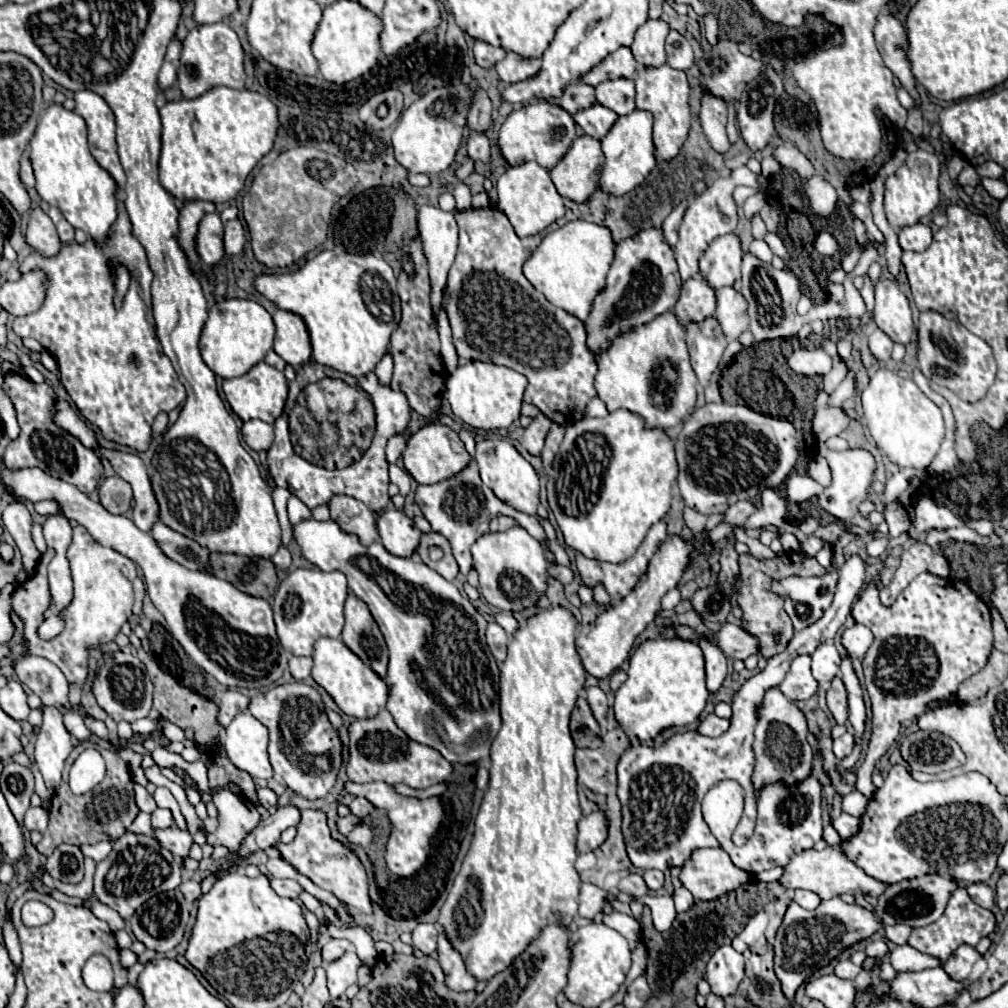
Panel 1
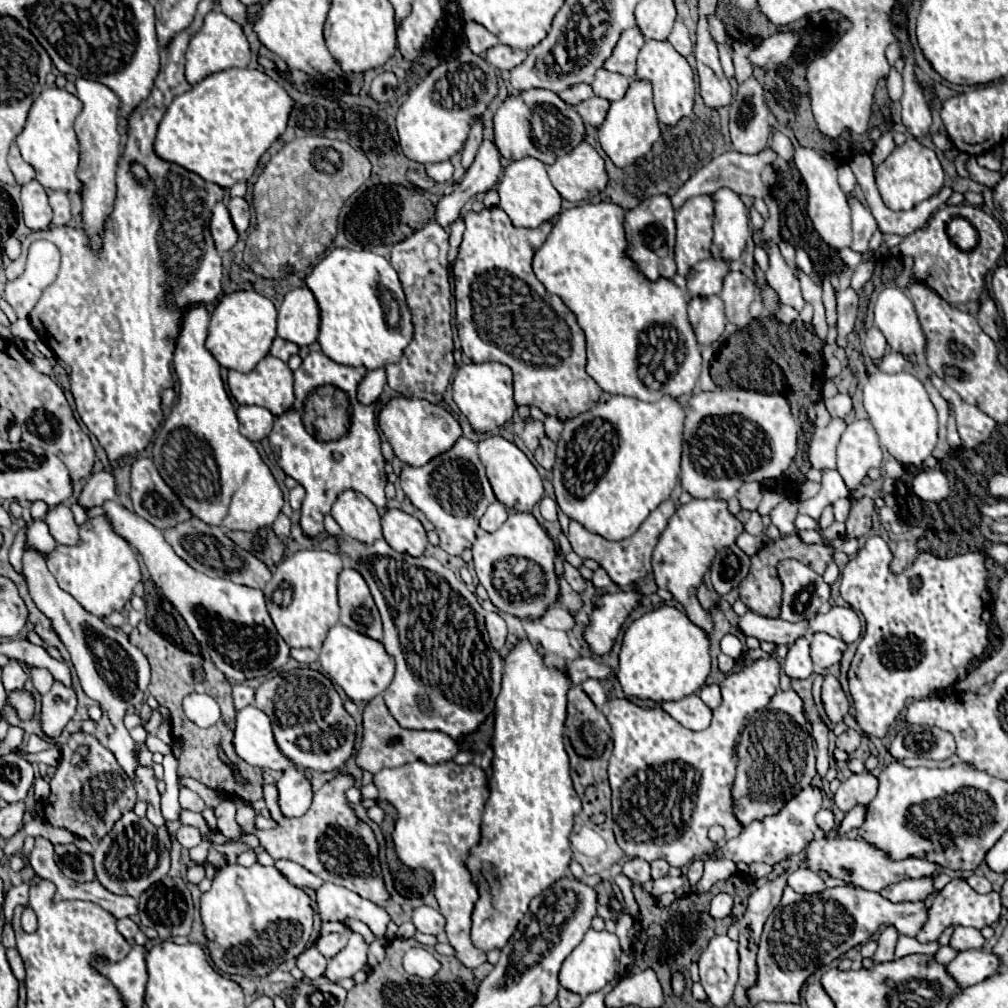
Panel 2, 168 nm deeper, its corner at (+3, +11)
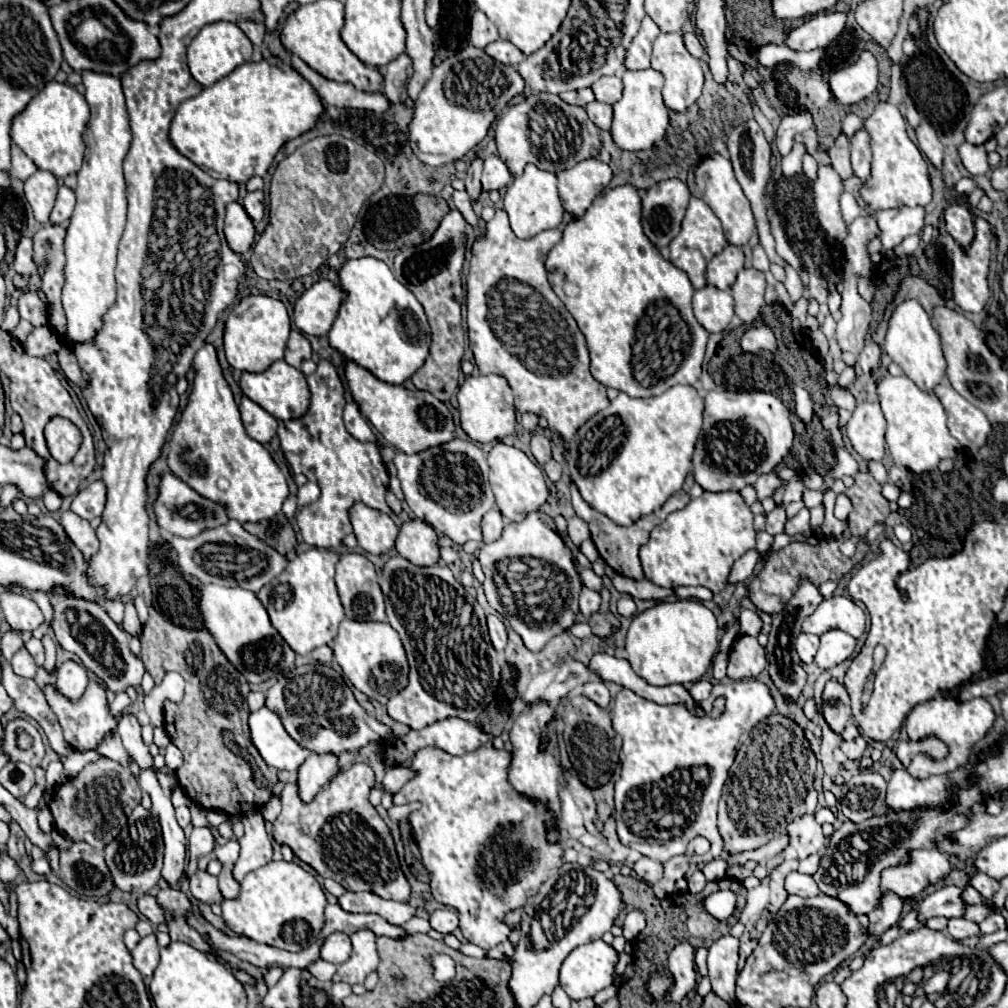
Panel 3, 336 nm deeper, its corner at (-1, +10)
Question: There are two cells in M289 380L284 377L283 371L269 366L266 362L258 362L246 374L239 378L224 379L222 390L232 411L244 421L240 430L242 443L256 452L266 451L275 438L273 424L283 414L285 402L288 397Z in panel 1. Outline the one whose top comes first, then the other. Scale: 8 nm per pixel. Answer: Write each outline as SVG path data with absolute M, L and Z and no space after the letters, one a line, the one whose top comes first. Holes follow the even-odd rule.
M262 361L239 378L224 379L222 390L228 404L238 418L244 422L257 419L273 425L276 419L283 414L288 397L288 384L289 380L284 377L283 371L277 370L277 368Z
M248 420L244 422L240 430L242 443L246 443L249 448L256 452L266 451L272 445L275 438L273 425L266 424L262 420Z

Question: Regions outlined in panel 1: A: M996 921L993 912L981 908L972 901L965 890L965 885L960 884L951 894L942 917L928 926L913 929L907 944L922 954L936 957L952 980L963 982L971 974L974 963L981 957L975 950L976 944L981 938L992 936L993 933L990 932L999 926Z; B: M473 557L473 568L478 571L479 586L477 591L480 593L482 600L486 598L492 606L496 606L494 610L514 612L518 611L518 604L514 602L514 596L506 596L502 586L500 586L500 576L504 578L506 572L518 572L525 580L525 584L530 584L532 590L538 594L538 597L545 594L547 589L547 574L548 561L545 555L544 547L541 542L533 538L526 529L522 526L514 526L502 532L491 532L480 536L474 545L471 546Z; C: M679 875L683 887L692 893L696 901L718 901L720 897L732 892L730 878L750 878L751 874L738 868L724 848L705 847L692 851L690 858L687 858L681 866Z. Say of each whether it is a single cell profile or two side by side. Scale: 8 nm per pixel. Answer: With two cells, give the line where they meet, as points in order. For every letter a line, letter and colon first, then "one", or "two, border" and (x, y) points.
A: two, border (974, 947), (966, 944), (960, 945), (947, 958), (944, 965)
B: one
C: one

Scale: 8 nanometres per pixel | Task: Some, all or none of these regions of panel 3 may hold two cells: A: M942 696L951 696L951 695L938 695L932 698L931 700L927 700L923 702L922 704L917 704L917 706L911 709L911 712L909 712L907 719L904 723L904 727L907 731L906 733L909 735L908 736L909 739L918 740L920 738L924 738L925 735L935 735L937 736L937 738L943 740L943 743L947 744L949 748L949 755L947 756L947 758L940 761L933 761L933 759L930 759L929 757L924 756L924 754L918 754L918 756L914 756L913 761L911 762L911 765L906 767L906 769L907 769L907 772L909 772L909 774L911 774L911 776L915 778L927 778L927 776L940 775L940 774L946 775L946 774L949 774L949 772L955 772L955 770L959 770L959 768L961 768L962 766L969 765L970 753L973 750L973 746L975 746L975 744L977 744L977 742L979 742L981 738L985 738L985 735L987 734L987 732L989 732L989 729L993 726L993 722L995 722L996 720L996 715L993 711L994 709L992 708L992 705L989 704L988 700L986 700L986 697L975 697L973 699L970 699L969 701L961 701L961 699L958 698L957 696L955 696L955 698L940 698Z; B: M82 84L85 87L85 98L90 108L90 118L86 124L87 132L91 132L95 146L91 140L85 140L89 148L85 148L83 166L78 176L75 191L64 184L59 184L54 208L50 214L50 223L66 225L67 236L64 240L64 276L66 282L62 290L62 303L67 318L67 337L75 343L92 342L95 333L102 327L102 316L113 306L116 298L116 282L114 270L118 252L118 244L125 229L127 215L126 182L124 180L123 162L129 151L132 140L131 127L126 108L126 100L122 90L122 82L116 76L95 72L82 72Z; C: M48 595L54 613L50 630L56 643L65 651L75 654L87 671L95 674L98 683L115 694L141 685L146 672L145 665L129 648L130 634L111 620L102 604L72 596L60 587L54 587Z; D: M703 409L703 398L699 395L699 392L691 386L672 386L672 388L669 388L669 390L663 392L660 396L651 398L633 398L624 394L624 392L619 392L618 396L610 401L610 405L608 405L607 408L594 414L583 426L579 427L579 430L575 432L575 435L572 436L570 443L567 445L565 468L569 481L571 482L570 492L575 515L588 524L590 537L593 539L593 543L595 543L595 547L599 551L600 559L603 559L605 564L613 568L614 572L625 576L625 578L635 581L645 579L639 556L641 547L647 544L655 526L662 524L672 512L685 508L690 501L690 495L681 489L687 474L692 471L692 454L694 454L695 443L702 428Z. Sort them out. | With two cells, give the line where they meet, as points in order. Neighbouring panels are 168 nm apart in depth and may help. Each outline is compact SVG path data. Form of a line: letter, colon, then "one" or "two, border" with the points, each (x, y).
A: one
B: two, border (74, 191), (75, 204), (66, 225)
C: one
D: two, border (571, 483), (596, 511), (615, 523), (626, 526), (655, 511), (672, 494), (681, 491)

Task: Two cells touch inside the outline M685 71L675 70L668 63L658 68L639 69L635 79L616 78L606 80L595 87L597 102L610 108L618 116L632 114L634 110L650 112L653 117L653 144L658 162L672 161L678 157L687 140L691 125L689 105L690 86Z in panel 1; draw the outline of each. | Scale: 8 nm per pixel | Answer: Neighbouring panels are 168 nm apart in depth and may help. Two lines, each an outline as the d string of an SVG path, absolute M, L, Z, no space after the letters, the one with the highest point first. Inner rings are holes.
M668 63L658 68L639 69L635 76L635 105L638 110L650 112L653 117L653 144L658 162L678 157L687 140L691 125L689 105L690 86L685 71L675 70Z
M616 78L606 80L595 87L597 102L610 108L618 116L626 116L637 110L635 105L635 79Z

